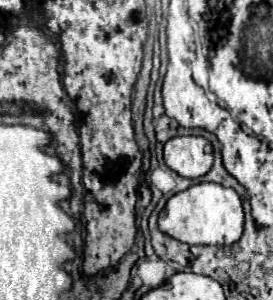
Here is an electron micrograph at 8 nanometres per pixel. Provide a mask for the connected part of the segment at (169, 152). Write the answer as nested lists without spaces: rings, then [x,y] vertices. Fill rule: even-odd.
[[[172,137],[164,145],[164,163],[182,177],[198,179],[206,175],[212,167],[212,161],[212,145],[204,137]]]

